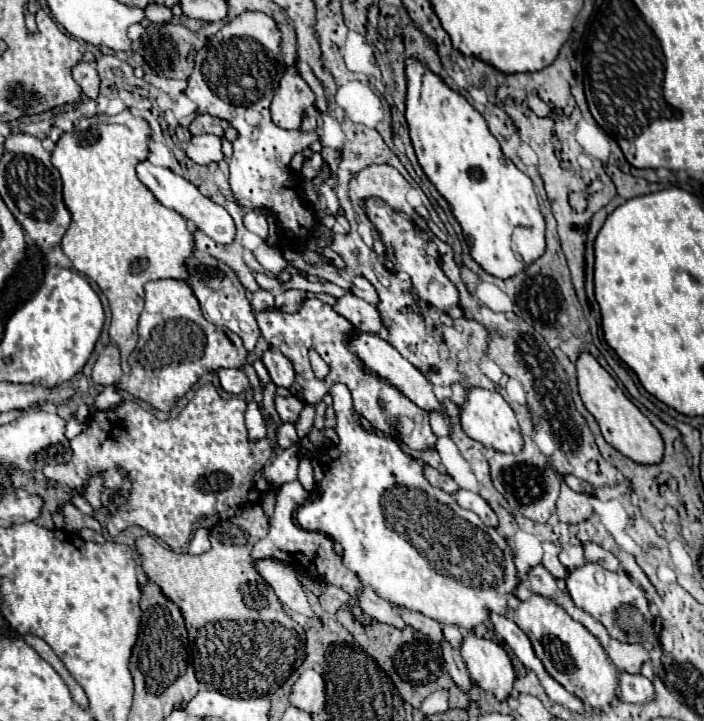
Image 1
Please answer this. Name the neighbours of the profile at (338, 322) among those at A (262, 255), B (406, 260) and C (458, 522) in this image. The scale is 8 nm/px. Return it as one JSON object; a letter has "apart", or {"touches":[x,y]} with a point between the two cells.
{"A":"apart","B":"apart","C":{"touches":[350,395]}}

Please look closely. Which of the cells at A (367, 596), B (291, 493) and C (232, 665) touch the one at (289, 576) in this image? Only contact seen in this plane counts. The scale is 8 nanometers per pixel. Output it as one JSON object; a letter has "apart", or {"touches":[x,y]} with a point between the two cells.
{"A":"apart","B":{"touches":[276,559]},"C":{"touches":[266,583]}}

